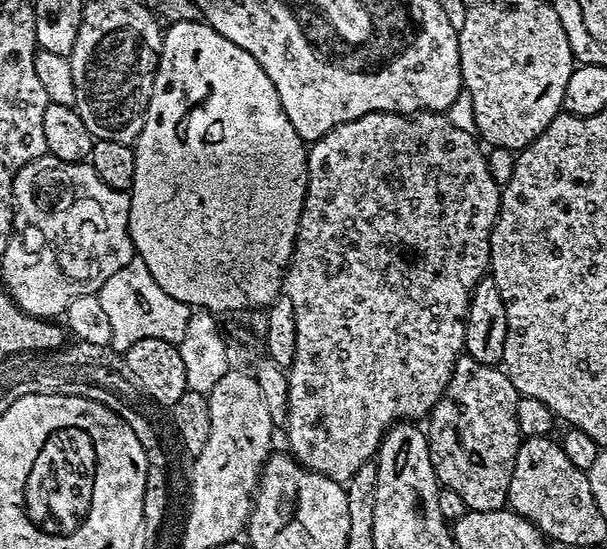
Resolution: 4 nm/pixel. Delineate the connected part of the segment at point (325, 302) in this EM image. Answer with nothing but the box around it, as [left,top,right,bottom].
[283,111,503,484]

